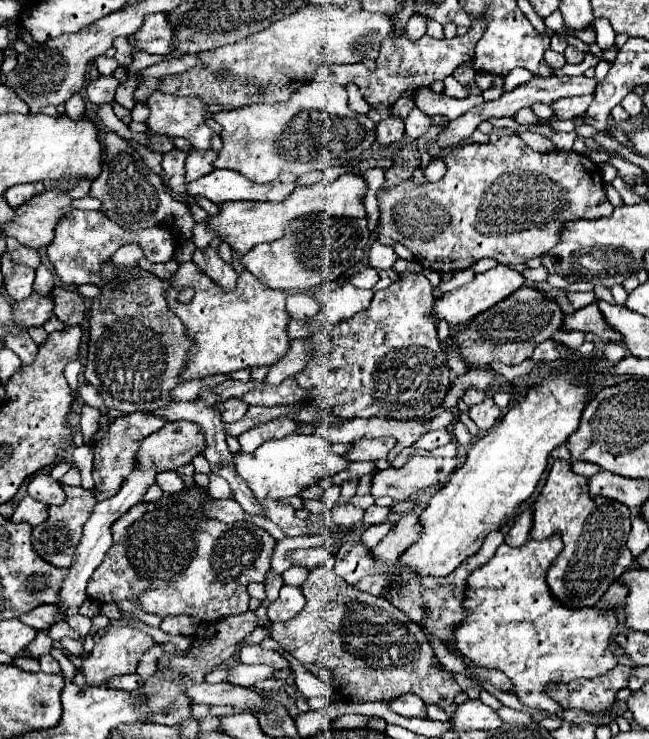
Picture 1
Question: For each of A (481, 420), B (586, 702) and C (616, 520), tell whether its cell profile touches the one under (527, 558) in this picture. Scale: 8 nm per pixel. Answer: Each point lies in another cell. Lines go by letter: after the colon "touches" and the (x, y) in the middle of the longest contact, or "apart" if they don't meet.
A: apart
B: touches (572, 680)
C: touches (549, 567)

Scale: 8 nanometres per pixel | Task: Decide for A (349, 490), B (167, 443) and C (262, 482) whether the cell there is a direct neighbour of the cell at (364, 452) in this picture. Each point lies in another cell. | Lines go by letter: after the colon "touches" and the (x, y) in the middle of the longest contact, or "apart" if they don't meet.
A: apart
B: apart
C: touches (347, 452)

